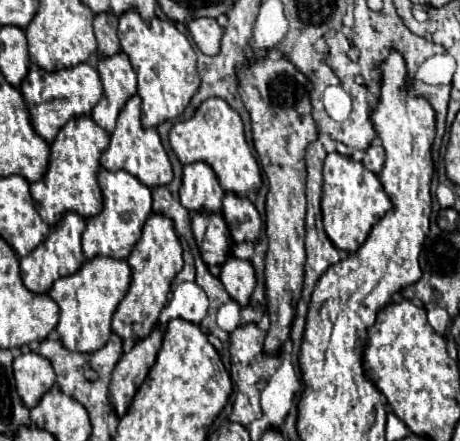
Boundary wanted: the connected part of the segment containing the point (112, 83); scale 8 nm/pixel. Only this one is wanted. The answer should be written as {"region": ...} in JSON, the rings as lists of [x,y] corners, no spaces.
{"region":[[[118,53],[98,61],[100,81],[104,85],[104,97],[92,111],[94,123],[98,123],[106,133],[114,131],[118,111],[136,93],[136,73],[130,65],[126,53]]]}

